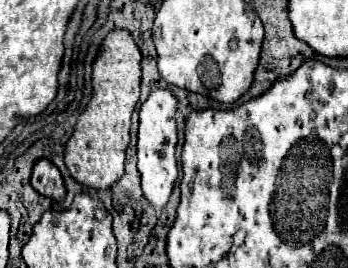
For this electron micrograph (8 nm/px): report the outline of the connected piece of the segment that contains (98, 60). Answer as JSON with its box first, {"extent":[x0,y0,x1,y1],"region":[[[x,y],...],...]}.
{"extent":[65,30,141,188],"region":[[[113,30],[101,42],[91,64],[93,94],[81,112],[71,138],[65,144],[65,166],[69,174],[89,188],[109,188],[121,174],[125,164],[125,150],[129,144],[129,124],[135,104],[139,100],[141,84],[141,52],[127,30]]]}

